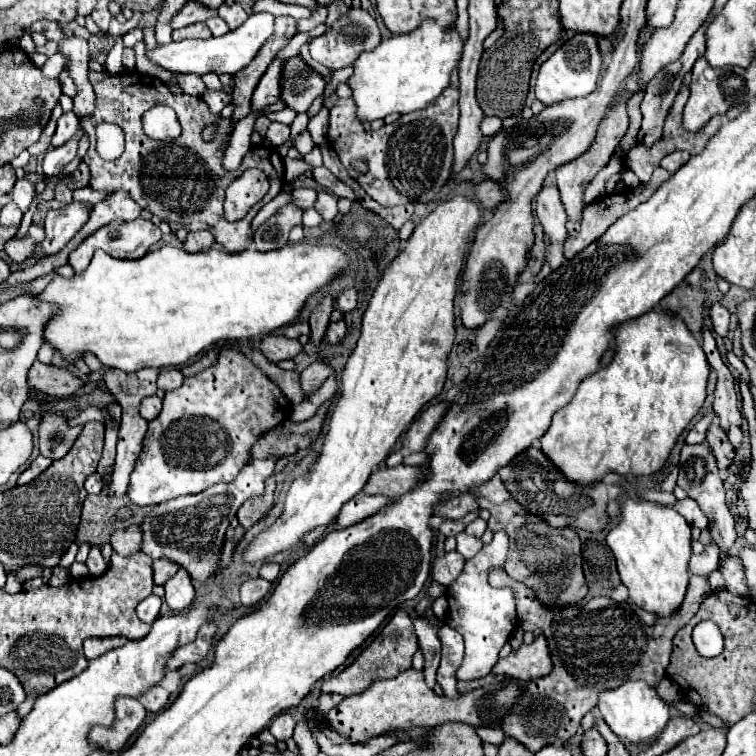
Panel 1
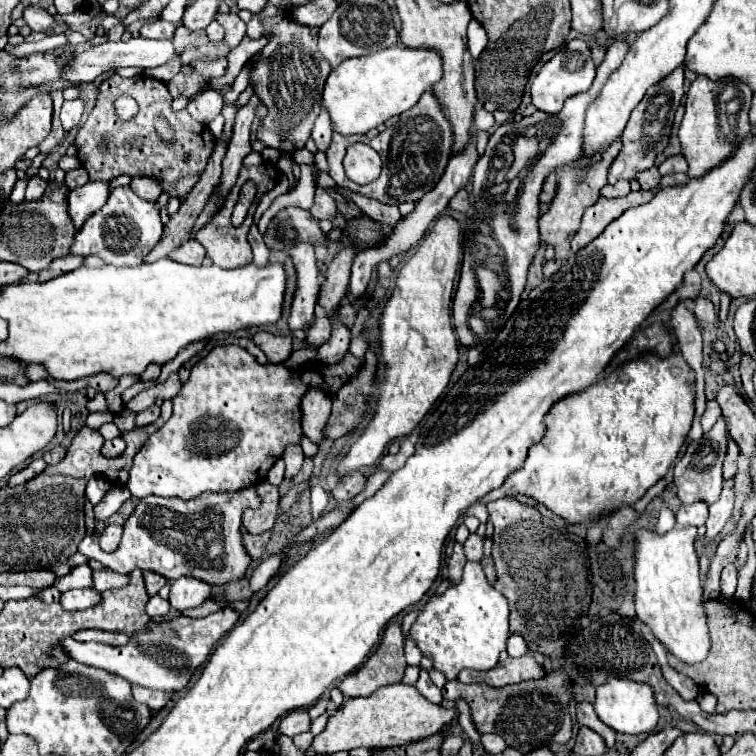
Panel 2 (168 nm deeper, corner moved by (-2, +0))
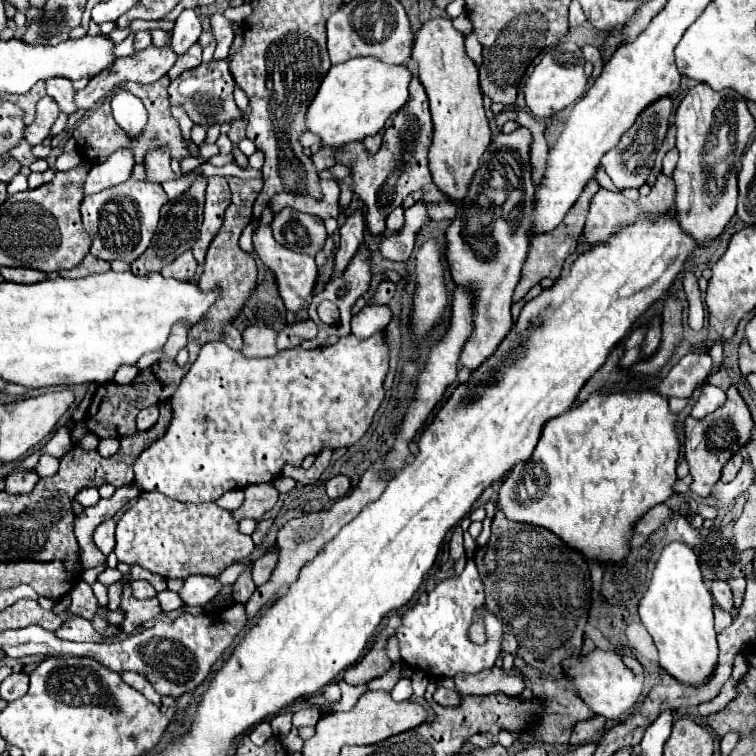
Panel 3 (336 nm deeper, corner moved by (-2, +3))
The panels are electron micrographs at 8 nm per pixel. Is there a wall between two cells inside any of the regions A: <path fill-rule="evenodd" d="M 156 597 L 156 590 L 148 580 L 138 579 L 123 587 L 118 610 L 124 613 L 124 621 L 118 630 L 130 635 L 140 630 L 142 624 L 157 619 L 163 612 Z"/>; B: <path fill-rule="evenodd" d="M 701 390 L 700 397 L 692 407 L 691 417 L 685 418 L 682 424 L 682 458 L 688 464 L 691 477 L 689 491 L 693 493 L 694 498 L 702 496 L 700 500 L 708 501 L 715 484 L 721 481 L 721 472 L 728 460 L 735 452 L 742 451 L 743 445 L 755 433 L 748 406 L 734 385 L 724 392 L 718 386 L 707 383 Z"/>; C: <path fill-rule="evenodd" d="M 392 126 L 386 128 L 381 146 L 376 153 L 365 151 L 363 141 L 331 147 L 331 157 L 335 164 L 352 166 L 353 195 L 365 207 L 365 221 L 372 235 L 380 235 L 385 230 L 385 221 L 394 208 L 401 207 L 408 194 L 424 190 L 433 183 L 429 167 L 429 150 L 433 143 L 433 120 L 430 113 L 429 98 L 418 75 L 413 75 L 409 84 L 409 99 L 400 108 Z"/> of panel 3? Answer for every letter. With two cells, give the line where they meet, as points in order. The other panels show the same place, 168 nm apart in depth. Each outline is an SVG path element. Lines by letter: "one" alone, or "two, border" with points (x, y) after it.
A: two, border (131, 583), (132, 594), (137, 598), (154, 598)
B: two, border (725, 392), (725, 401), (714, 411), (701, 418), (691, 417)
C: one

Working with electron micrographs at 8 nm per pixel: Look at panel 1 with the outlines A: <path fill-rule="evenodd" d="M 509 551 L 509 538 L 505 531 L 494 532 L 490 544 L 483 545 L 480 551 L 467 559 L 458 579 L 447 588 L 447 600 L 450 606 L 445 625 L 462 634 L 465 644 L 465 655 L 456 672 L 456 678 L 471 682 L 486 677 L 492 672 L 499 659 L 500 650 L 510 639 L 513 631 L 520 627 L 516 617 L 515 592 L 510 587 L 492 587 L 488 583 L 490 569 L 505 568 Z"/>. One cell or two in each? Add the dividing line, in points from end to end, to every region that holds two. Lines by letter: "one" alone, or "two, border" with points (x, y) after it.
A: one

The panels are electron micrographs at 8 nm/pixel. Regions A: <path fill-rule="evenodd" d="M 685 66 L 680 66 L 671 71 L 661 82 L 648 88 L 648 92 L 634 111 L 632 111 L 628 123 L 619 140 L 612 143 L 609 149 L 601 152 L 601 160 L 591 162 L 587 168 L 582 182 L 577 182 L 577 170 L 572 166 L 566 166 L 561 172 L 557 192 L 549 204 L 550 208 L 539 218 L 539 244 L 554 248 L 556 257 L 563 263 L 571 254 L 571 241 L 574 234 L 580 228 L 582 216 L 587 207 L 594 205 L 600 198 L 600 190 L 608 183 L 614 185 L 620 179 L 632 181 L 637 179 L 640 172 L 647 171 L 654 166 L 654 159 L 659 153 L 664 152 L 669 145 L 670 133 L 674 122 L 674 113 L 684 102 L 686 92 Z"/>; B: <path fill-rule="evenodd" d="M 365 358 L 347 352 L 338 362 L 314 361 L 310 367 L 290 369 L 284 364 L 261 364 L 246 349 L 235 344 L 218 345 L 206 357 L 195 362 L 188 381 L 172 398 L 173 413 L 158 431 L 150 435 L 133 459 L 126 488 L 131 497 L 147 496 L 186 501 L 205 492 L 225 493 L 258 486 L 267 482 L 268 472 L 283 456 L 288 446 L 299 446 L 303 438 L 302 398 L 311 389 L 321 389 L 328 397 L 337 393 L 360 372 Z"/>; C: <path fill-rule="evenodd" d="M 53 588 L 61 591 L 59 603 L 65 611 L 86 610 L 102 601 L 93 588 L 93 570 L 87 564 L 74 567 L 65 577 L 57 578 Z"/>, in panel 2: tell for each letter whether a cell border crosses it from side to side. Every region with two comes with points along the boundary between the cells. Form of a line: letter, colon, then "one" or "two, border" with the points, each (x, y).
A: two, border (619, 140), (619, 150), (608, 167), (607, 182)
B: one
C: two, border (92, 588), (72, 587), (61, 592)

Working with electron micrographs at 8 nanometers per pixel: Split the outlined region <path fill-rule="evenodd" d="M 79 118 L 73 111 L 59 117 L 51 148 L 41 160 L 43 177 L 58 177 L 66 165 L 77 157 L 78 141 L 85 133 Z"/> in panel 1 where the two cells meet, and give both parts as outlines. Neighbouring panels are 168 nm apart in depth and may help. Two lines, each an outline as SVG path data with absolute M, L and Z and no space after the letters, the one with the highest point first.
M73 111L63 113L59 117L56 132L51 140L51 148L61 147L61 145L65 145L69 140L72 140L73 136L77 136L78 129L81 126L79 118Z
M79 128L77 136L73 136L65 145L61 147L50 148L42 157L41 167L43 169L43 177L58 177L66 165L77 157L78 141L85 133L83 128Z

